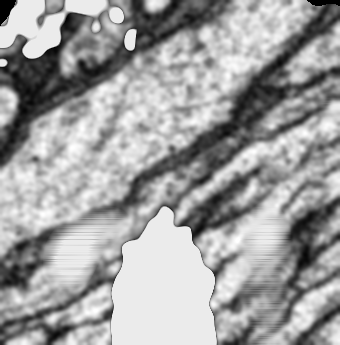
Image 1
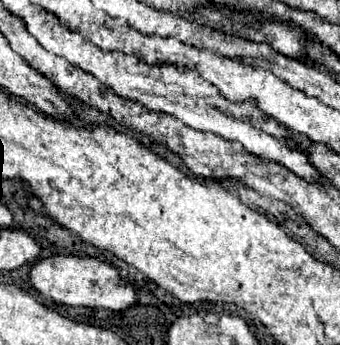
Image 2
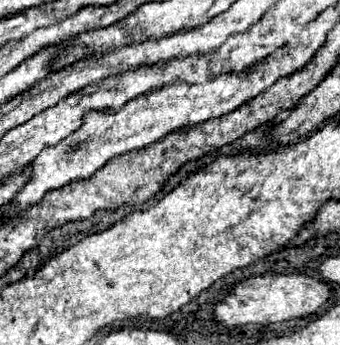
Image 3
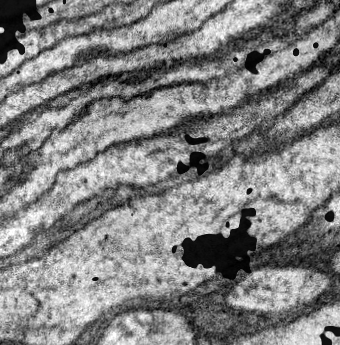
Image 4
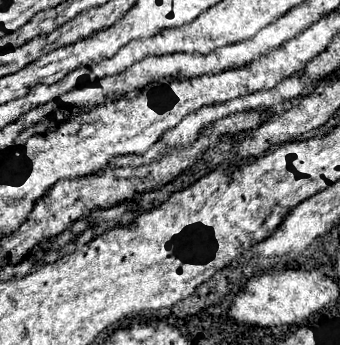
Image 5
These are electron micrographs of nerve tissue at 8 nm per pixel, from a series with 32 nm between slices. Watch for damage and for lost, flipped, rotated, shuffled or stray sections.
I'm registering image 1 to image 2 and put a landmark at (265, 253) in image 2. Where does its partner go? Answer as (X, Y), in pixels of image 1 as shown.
(44, 203)

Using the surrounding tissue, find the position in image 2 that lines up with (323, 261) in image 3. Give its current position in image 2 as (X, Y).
(29, 238)

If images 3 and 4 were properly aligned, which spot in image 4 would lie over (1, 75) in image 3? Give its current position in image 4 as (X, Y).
(20, 63)

